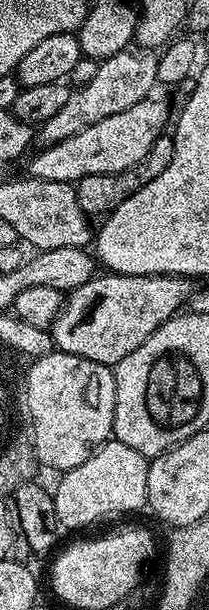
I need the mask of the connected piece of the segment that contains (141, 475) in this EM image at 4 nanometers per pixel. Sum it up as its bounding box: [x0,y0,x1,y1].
[54,438,148,530]

